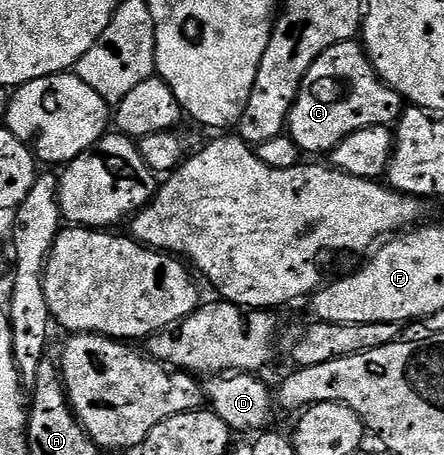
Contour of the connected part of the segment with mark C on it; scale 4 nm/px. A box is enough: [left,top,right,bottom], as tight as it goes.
[287,41,406,155]

